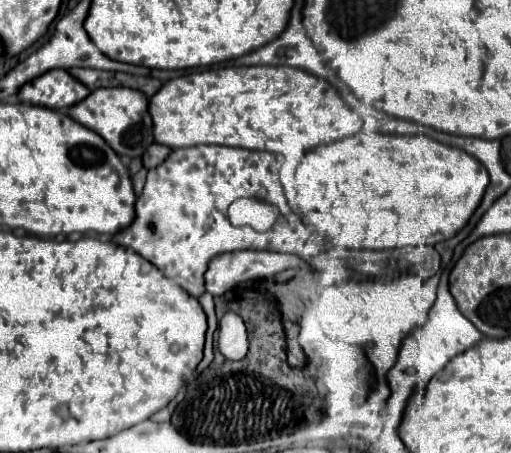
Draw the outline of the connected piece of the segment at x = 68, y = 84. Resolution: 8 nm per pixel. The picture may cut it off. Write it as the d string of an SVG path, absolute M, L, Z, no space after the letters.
M52 69L28 85L22 85L18 91L18 101L48 109L64 109L80 103L88 97L88 93L90 89L80 85L80 81L76 81L68 71Z

